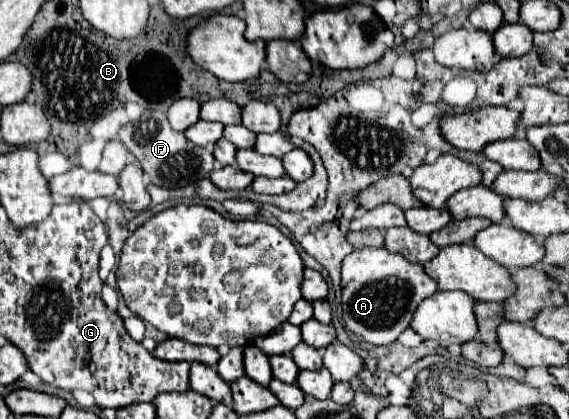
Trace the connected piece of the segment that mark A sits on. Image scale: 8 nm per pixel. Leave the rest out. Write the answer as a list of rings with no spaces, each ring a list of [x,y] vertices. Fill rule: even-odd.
[[[360,248],[342,260],[342,318],[350,332],[364,336],[374,346],[392,344],[408,326],[418,304],[438,290],[436,282],[420,264],[410,264],[404,256],[392,254],[386,248]]]

